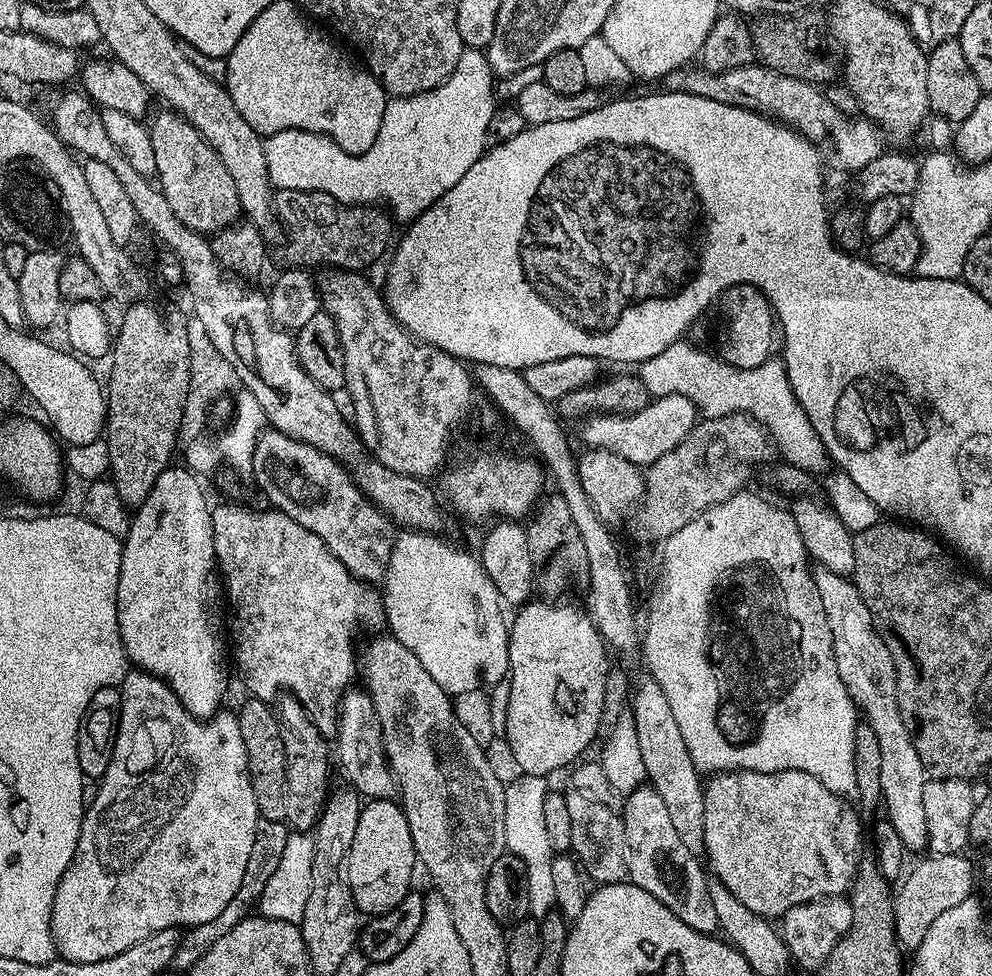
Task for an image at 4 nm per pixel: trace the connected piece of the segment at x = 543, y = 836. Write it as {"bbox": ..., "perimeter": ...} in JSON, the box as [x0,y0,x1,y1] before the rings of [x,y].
{"bbox":[504,773,556,894],"perimeter":[[[521,773],[518,778],[505,785],[506,814],[504,815],[504,843],[507,851],[522,858],[527,870],[528,894],[541,892],[542,886],[554,886],[554,876],[551,873],[553,858],[556,853],[550,846],[550,834],[546,829],[546,814],[544,814],[545,799],[550,791],[549,781],[538,775]]]}

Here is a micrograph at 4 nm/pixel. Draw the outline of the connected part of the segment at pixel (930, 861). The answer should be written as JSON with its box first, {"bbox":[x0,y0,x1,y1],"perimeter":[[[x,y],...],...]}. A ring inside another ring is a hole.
{"bbox":[895,854,974,950],"perimeter":[[[930,854],[918,863],[903,879],[904,884],[895,895],[895,926],[896,937],[903,947],[914,950],[921,944],[922,938],[934,924],[935,919],[945,910],[958,906],[959,902],[973,895],[974,868],[966,858],[967,855]]]}

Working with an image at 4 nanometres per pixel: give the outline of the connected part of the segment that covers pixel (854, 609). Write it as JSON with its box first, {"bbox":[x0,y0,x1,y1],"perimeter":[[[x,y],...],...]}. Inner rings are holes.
{"bbox":[812,567,928,853],"perimeter":[[[817,567],[812,577],[822,598],[822,610],[826,610],[826,622],[832,631],[834,662],[838,662],[838,674],[842,674],[842,682],[856,703],[859,715],[874,730],[878,746],[882,749],[880,790],[882,808],[888,811],[886,819],[893,824],[909,853],[922,850],[920,853],[923,853],[928,848],[926,809],[922,803],[926,769],[922,758],[918,758],[918,750],[914,750],[914,742],[898,710],[894,658],[876,631],[866,602],[848,576]]]}

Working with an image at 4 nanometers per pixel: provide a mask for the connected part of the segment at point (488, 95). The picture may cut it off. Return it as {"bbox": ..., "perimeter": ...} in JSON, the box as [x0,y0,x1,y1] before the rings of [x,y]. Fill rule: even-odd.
{"bbox":[264,48,494,222],"perimeter":[[[465,48],[458,60],[458,66],[450,74],[450,78],[442,81],[437,88],[431,88],[428,92],[419,92],[413,96],[398,96],[389,99],[386,110],[382,114],[382,126],[378,130],[378,138],[374,146],[362,156],[352,156],[342,146],[338,146],[328,136],[323,136],[317,132],[303,132],[302,130],[286,130],[285,132],[275,132],[273,136],[264,140],[264,149],[266,150],[266,170],[270,174],[273,185],[277,189],[302,190],[303,192],[325,192],[327,196],[333,196],[340,204],[351,204],[353,206],[380,206],[384,204],[387,211],[391,213],[397,221],[411,222],[417,220],[434,202],[444,199],[444,195],[452,191],[455,184],[460,184],[462,178],[468,175],[470,169],[475,168],[479,160],[482,159],[486,149],[489,147],[488,131],[490,130],[490,118],[494,111],[494,73],[492,67],[488,64],[487,55],[479,48]]]}

